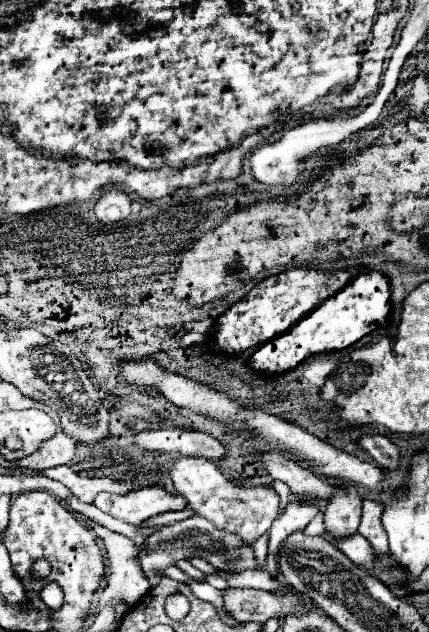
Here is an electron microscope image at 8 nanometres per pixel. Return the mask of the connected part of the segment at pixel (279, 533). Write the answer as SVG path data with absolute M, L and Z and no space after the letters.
M292 498L284 512L276 518L276 522L270 528L270 546L268 546L268 558L266 558L266 570L270 574L276 574L278 564L276 564L276 554L284 542L284 538L288 538L290 534L304 530L308 526L308 522L318 514L318 506L306 502L306 498Z

